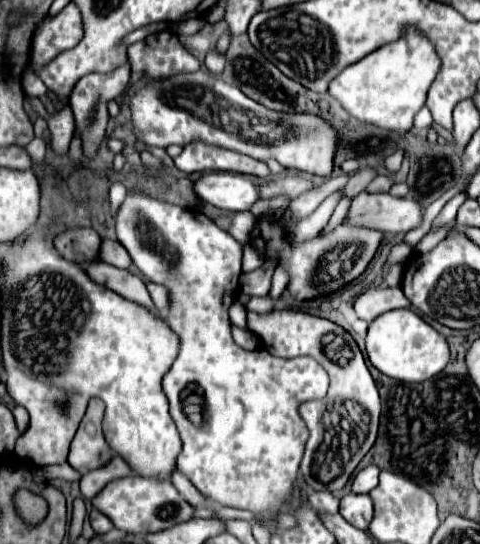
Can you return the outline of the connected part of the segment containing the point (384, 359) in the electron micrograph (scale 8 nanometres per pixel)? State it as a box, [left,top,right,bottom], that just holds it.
[366,309,450,383]

